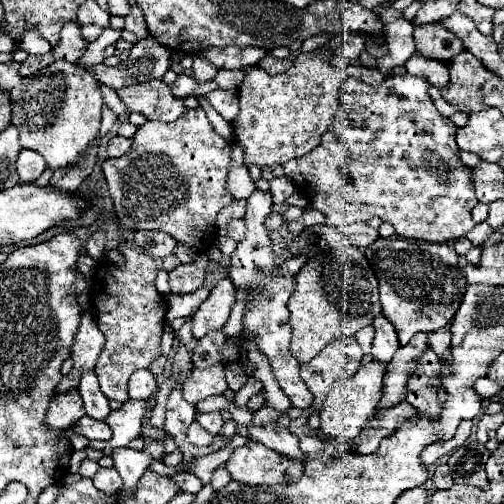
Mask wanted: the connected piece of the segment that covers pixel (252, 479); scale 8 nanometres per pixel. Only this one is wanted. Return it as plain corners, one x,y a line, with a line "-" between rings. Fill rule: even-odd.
247,441
243,447
235,449
225,467
231,473
231,479
247,485
293,483
303,475
301,461
287,459
255,441

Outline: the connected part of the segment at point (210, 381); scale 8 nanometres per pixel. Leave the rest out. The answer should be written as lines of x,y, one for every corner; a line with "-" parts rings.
215,365
209,369
193,369
189,377
183,381
183,397
187,403
197,405
201,399
225,393
225,367

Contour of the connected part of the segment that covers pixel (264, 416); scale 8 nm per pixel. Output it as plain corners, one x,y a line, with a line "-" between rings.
262,408
253,414
252,423
254,425
272,424
276,422
280,416
280,413
271,408

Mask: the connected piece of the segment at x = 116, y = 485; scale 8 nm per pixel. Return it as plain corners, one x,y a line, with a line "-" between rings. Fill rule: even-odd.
111,467
111,469
99,469
95,475
93,475
93,485
111,495
111,493
117,493
121,489
121,483
119,483
119,473

